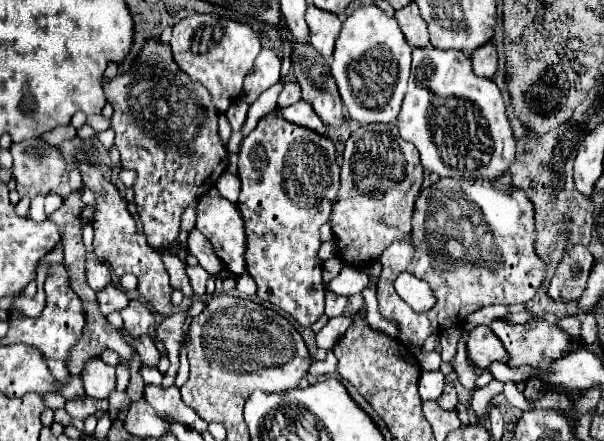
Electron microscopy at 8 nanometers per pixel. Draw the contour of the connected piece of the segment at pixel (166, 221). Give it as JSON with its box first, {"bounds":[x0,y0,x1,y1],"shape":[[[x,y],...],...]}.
{"bounds":[104,40,228,296],"shape":[[[148,40],[144,52],[140,54],[140,68],[132,68],[126,74],[116,76],[114,80],[104,80],[104,92],[106,100],[114,106],[112,116],[112,128],[116,132],[114,146],[120,152],[120,164],[122,168],[136,172],[134,182],[134,202],[138,206],[138,216],[142,220],[142,230],[154,250],[160,250],[160,256],[164,258],[164,268],[168,270],[170,282],[174,290],[182,290],[184,296],[192,296],[192,288],[188,284],[186,266],[184,262],[172,254],[172,248],[176,246],[178,234],[180,234],[180,216],[182,212],[196,202],[200,196],[204,196],[222,172],[228,166],[228,150],[220,140],[218,134],[218,110],[212,106],[212,98],[208,90],[200,84],[192,84],[190,78],[176,66],[170,46],[162,44],[160,40]]]}

